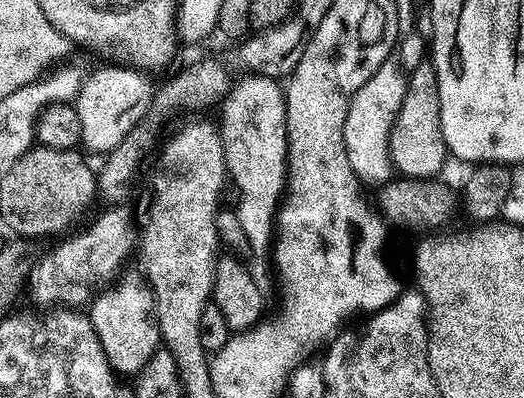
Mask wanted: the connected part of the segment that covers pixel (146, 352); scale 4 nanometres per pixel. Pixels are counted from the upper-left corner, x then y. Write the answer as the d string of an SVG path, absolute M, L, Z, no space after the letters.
M123 282L112 285L94 298L88 307L87 317L109 362L109 369L117 376L136 376L162 345L162 340L153 308L153 293L148 285L132 286Z

